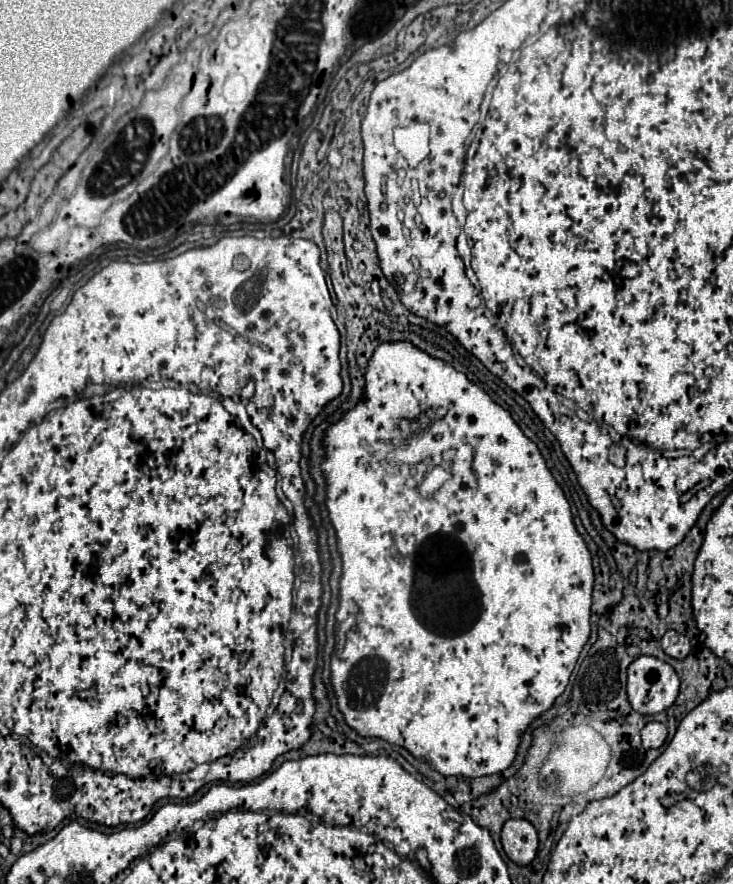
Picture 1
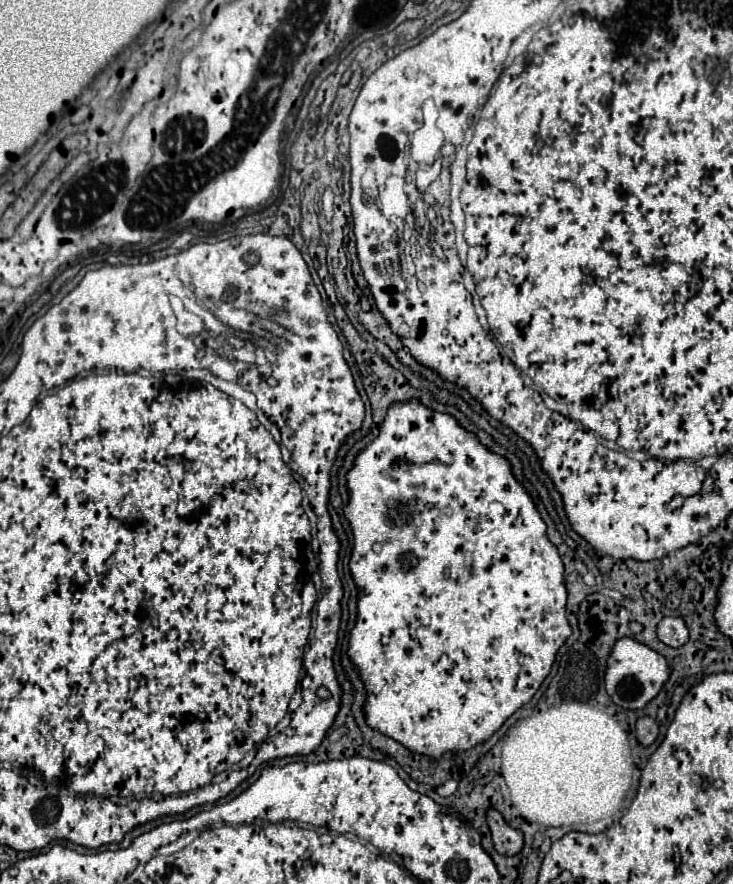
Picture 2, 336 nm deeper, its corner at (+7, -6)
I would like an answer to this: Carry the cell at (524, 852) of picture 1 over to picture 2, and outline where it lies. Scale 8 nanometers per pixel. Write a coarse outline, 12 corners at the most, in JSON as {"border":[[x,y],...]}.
{"border":[[497,810],[487,824],[499,854],[515,856],[523,848],[523,832],[511,828]]}

